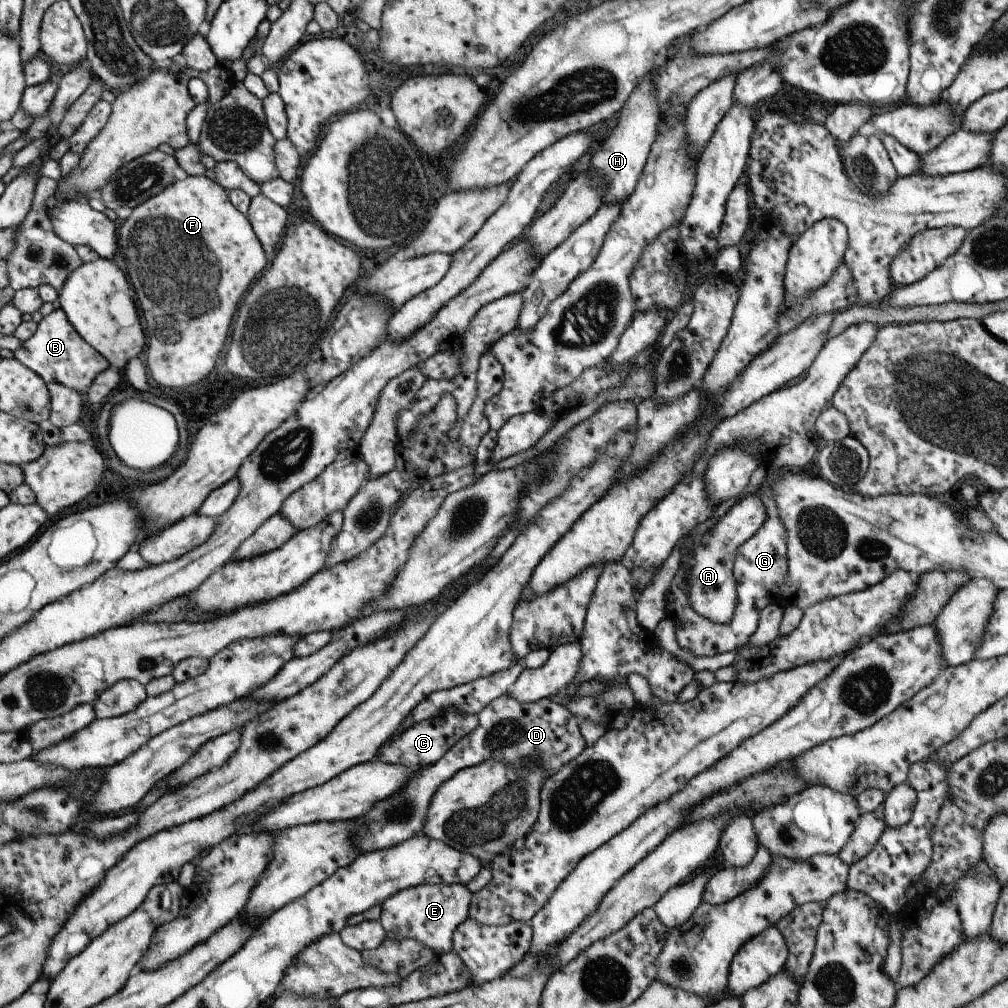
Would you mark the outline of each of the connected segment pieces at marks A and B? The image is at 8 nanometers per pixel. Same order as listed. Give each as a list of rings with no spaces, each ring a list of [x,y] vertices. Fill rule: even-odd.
[[[749,495],[737,501],[703,534],[685,537],[680,546],[680,564],[686,569],[686,595],[689,606],[701,617],[714,623],[727,624],[736,605],[735,579],[732,575],[736,548],[742,545],[766,519],[762,502]]]
[[[61,308],[42,316],[36,324],[34,335],[22,342],[13,354],[25,368],[40,376],[45,384],[59,383],[81,395],[85,394],[95,376],[109,365],[103,356],[81,338]]]

